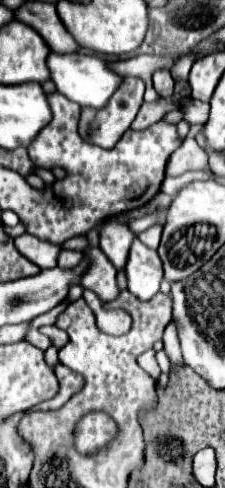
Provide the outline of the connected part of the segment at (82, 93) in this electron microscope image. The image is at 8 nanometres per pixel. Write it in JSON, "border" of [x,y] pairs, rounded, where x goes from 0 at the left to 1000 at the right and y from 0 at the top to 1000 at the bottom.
{"border":[[[218,107],[209,115],[209,139],[227,152],[227,164],[244,168],[253,184],[298,197],[307,205],[342,209],[351,217],[404,217],[404,221],[458,221],[476,213],[476,205],[493,201],[493,193],[529,180],[529,172],[547,168],[538,156],[520,156],[511,148],[493,148],[458,123],[422,119],[422,115],[378,115],[378,111],[244,111]]]}

